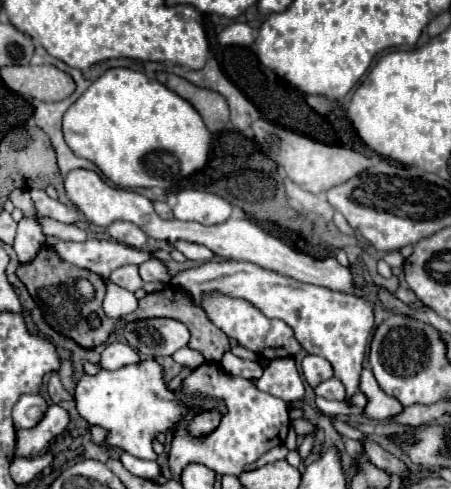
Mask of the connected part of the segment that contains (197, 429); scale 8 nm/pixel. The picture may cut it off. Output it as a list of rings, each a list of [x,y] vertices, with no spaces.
[[[154,358],[122,366],[118,370],[100,370],[96,376],[84,374],[76,384],[74,400],[78,414],[90,426],[100,426],[108,432],[106,444],[126,450],[140,460],[156,460],[152,442],[158,434],[168,434],[178,426],[184,426],[190,436],[204,438],[212,434],[222,420],[218,410],[186,406],[174,392],[170,392],[164,380],[164,370]]]

